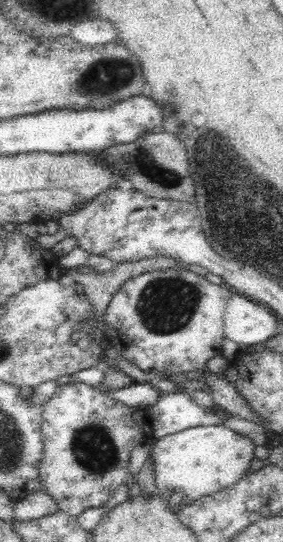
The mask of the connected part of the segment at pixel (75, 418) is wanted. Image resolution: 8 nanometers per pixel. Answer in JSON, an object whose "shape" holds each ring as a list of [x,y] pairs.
{"shape":[[[77,381],[57,385],[55,394],[43,406],[40,435],[44,449],[38,462],[39,481],[55,501],[58,511],[73,517],[79,517],[85,510],[104,506],[119,486],[129,480],[129,459],[133,448],[148,442],[137,423],[134,408],[113,400],[97,388]]]}

